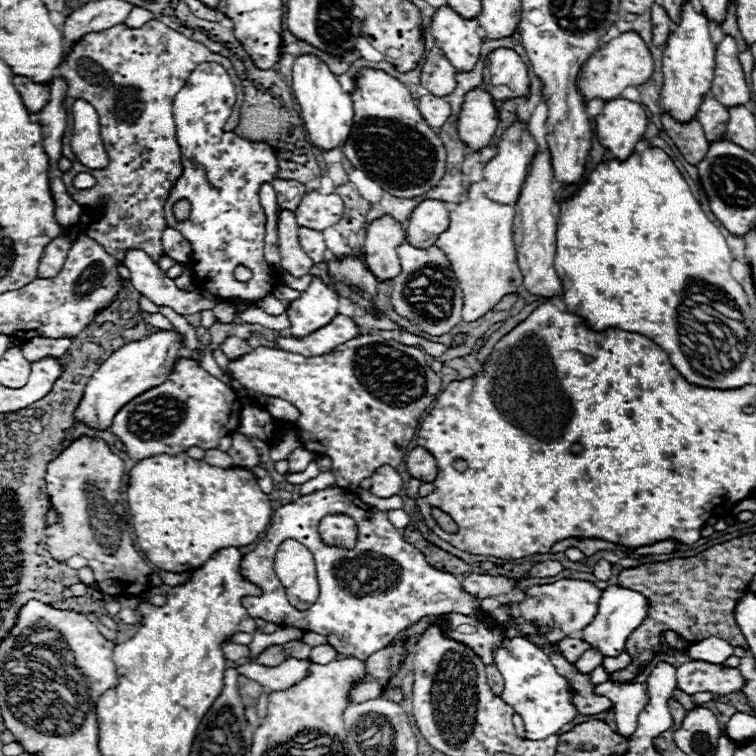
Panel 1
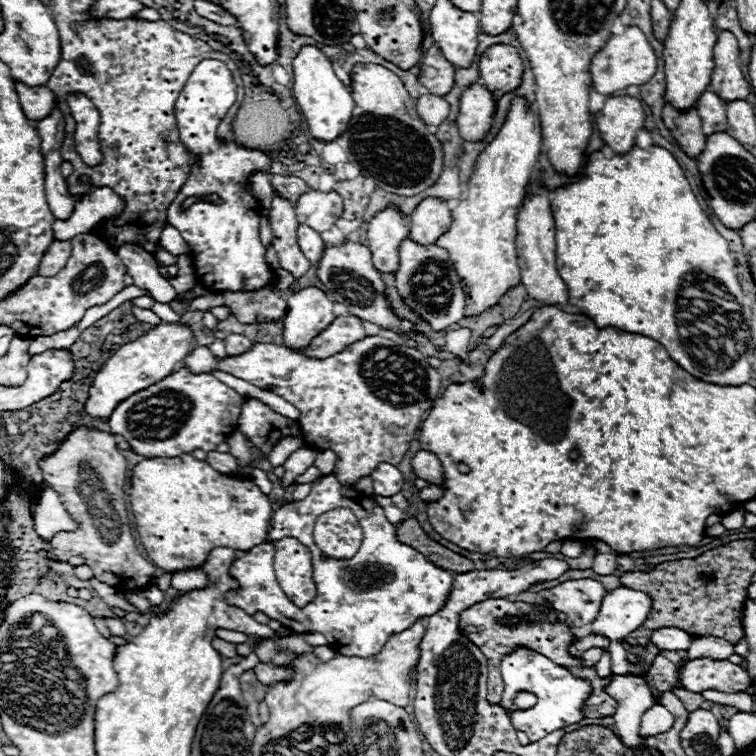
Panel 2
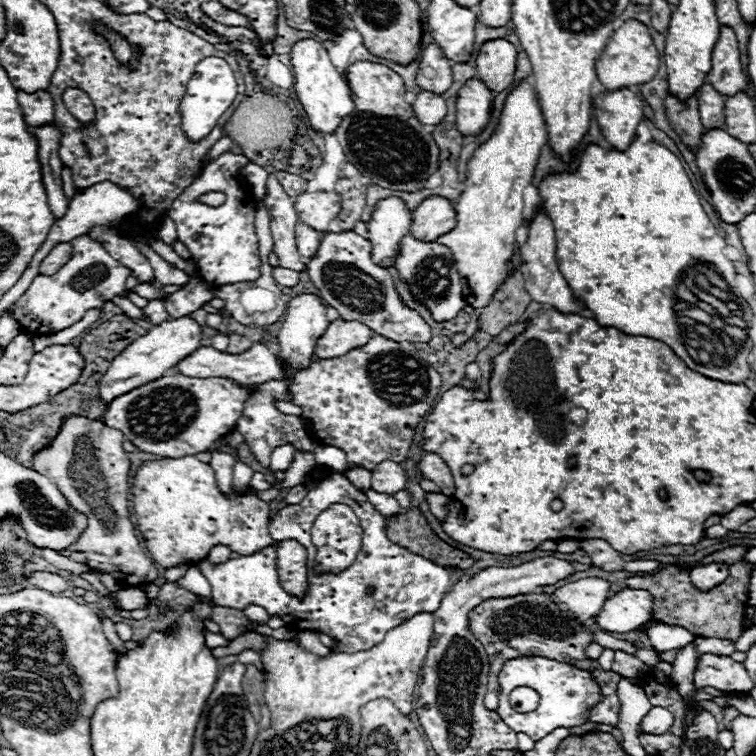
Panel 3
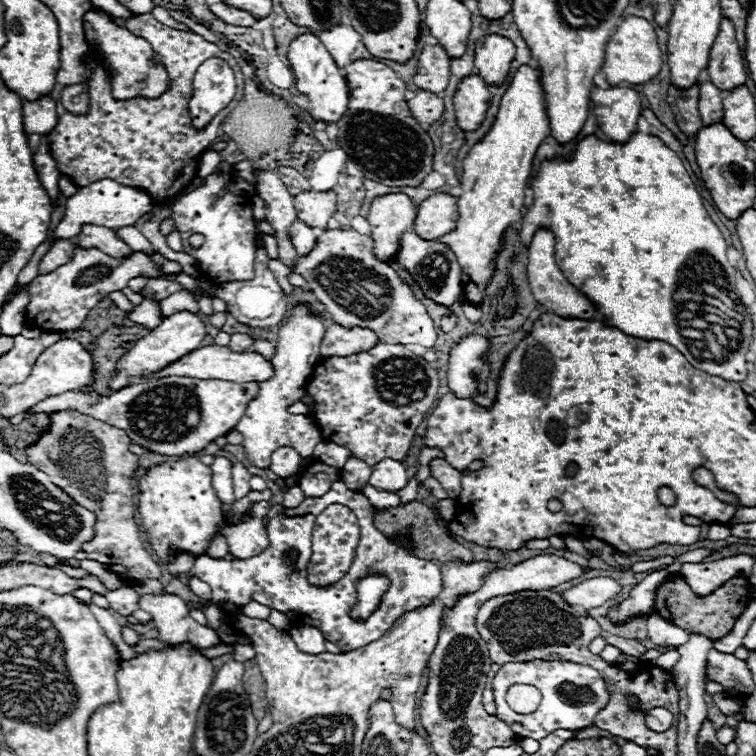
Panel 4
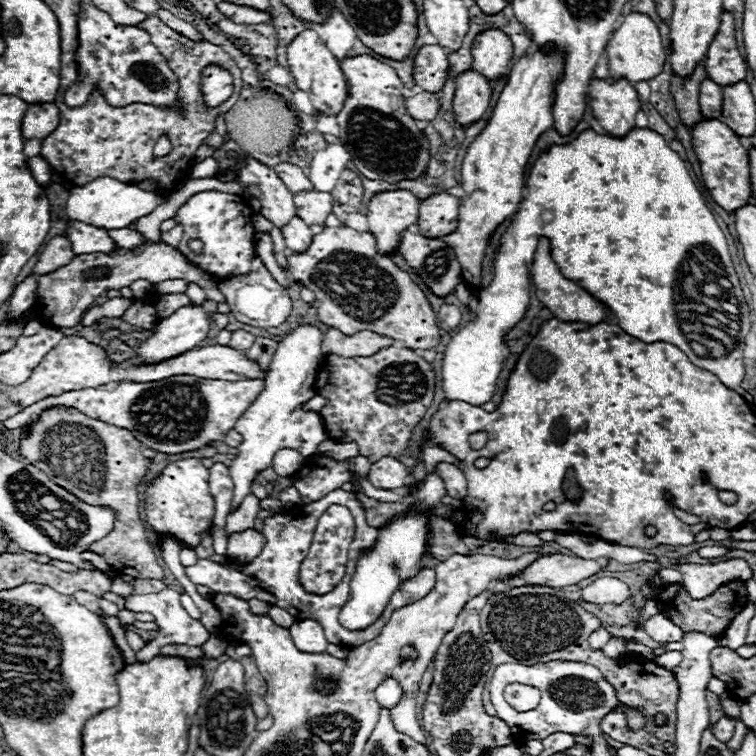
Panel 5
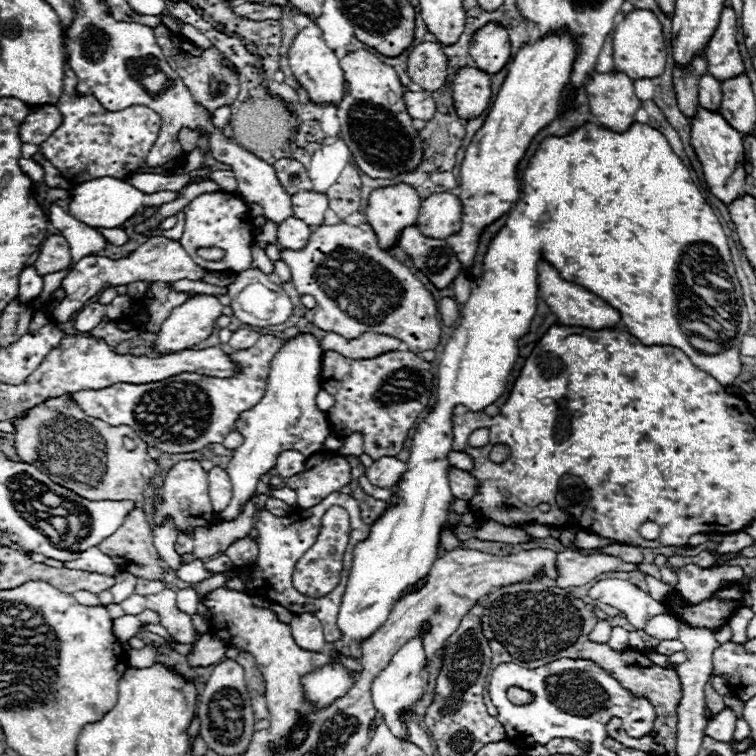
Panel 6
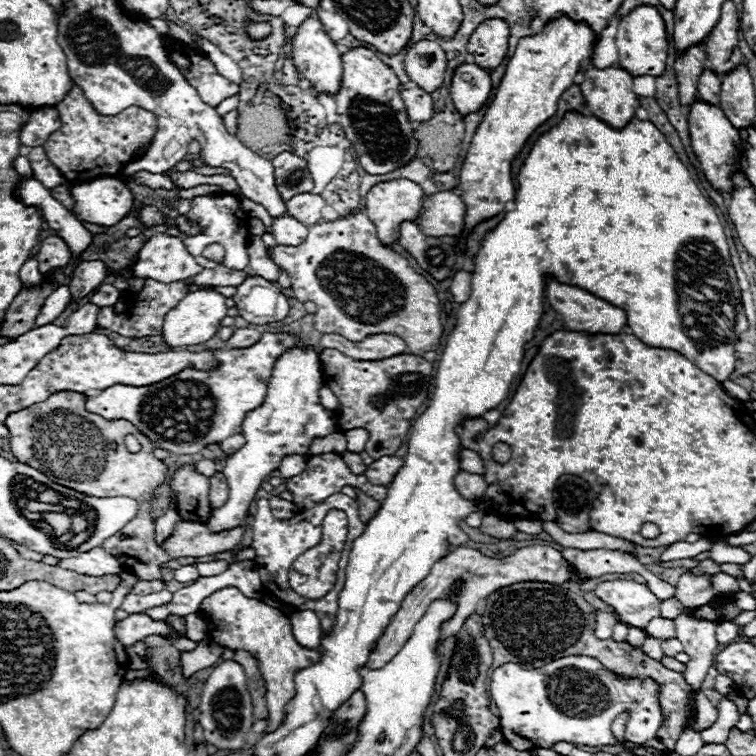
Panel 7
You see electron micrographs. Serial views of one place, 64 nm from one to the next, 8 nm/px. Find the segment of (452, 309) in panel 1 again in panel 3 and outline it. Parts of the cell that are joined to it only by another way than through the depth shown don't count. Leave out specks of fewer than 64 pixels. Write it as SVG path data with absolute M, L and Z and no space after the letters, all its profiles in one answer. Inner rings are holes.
M406 234L400 242L400 252L396 258L396 268L404 282L410 284L412 294L424 302L432 316L440 322L452 320L462 308L464 308L464 296L462 296L462 278L458 274L458 268L454 264L454 254L450 248L438 244L438 242L422 242L414 238L412 234Z

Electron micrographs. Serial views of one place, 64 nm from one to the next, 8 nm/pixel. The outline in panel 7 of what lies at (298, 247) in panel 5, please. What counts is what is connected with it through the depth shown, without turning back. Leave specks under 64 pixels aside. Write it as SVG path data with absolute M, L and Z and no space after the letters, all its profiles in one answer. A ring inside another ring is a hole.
M278 216L272 220L270 232L274 234L278 244L288 244L288 246L298 246L304 242L308 236L308 226L298 222L296 218L290 216Z

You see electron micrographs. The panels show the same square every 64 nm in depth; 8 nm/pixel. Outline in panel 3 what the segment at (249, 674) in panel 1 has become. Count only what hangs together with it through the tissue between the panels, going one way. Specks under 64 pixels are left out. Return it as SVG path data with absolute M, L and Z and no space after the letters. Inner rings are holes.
M244 650L237 655L237 659L244 664L254 663L258 670L263 672L263 666L258 652L254 650Z

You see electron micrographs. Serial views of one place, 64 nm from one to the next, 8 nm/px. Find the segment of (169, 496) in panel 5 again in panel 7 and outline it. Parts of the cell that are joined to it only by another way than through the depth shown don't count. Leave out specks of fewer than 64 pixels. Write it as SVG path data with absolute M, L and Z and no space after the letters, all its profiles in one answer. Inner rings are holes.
M182 466L172 476L172 492L178 502L180 520L190 522L206 522L212 512L208 500L210 480L194 470L194 466Z

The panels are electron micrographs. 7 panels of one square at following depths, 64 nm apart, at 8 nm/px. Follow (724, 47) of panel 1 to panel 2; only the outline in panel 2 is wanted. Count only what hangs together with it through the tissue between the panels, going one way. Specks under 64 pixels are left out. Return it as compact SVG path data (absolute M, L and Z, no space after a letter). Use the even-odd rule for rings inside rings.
M722 30L714 46L714 72L710 78L710 88L726 102L746 100L750 96L750 84L742 74L738 54L738 42L734 34Z

